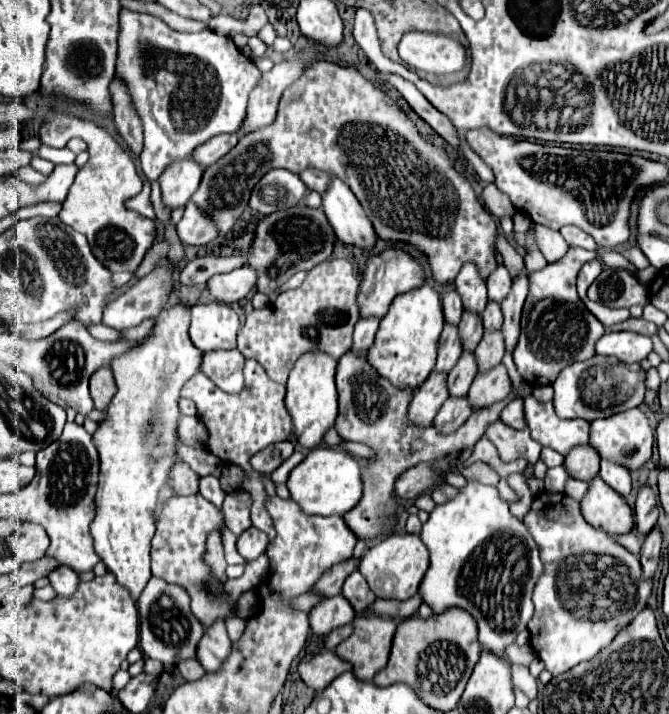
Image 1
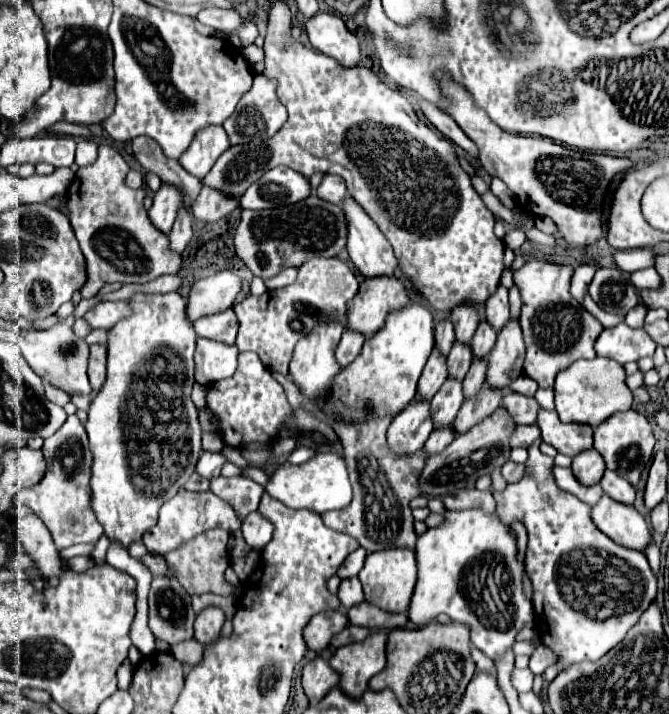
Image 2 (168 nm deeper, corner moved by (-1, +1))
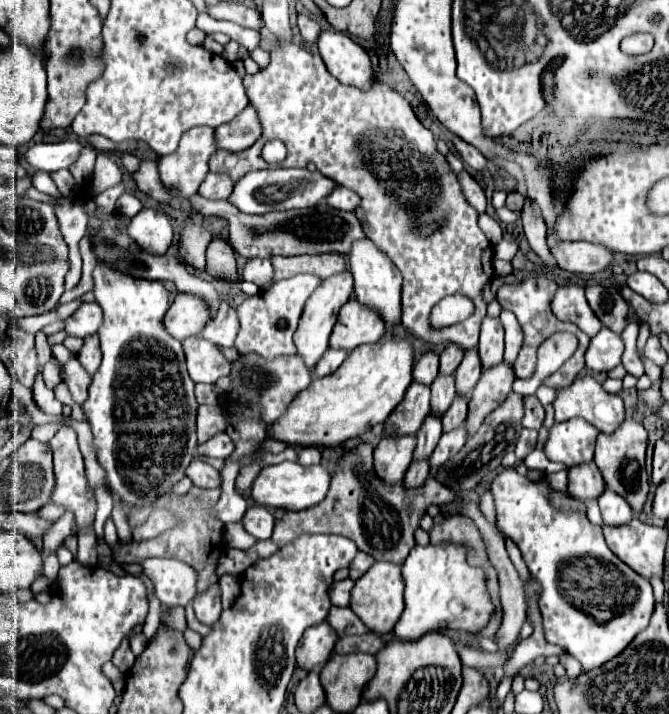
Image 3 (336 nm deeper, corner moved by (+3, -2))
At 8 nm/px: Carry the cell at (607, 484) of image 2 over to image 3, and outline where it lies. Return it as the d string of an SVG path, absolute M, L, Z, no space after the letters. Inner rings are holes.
M609 488L601 494L599 508L601 508L605 526L623 526L633 520L633 510L625 502L625 498L621 498L619 494L613 494L613 490Z

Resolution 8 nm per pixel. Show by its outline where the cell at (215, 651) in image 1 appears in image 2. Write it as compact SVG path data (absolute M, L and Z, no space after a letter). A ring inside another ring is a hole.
M219 607L203 609L195 619L195 639L201 645L211 645L221 637L221 627L225 623L225 615Z

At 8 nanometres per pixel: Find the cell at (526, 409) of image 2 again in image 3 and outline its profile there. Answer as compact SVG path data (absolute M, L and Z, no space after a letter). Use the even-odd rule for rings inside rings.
M525 396L525 418L523 418L523 428L533 428L539 430L543 426L545 412L537 396Z

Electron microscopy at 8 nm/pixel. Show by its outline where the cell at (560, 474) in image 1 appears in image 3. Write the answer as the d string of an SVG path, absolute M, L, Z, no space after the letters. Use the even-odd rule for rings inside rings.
M533 450L525 460L525 466L527 468L535 468L535 470L541 470L541 472L559 472L559 470L563 470L565 466L561 466L561 464L555 464L555 462L551 462L541 450Z

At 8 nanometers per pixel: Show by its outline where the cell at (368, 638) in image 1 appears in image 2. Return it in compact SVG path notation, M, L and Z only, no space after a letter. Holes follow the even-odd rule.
M375 631L367 639L343 645L331 657L331 667L341 675L339 687L349 697L361 697L369 687L369 679L385 667L387 633Z

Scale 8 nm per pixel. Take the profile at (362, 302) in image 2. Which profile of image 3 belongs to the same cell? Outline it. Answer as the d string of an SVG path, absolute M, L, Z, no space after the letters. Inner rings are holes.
M357 300L343 304L333 328L329 348L335 350L355 350L361 344L373 344L385 334L385 324L377 312L361 306Z

